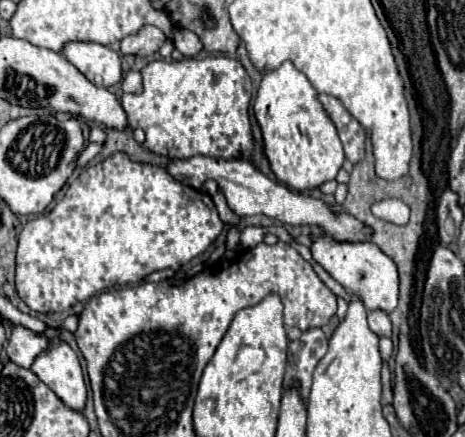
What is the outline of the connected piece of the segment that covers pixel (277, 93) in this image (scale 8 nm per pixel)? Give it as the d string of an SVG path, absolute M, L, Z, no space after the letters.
M284 61L278 69L262 77L254 115L262 129L264 155L280 183L294 191L312 191L336 177L344 163L342 143L338 141L334 123L326 117L322 105L318 105L316 89L290 61Z

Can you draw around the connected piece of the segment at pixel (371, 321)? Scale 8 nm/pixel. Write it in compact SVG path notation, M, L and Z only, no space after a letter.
M380 309L368 311L368 325L378 337L392 337L392 323L390 323L388 313Z

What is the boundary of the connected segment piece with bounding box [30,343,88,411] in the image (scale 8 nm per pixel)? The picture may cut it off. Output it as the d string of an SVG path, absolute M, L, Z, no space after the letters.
M54 343L54 349L38 357L30 369L58 395L66 407L84 411L88 391L82 367L78 355L66 343Z

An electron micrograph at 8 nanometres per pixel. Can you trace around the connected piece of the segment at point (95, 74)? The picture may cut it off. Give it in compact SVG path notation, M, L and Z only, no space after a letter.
M68 43L62 55L98 87L112 87L122 79L120 55L100 43Z

